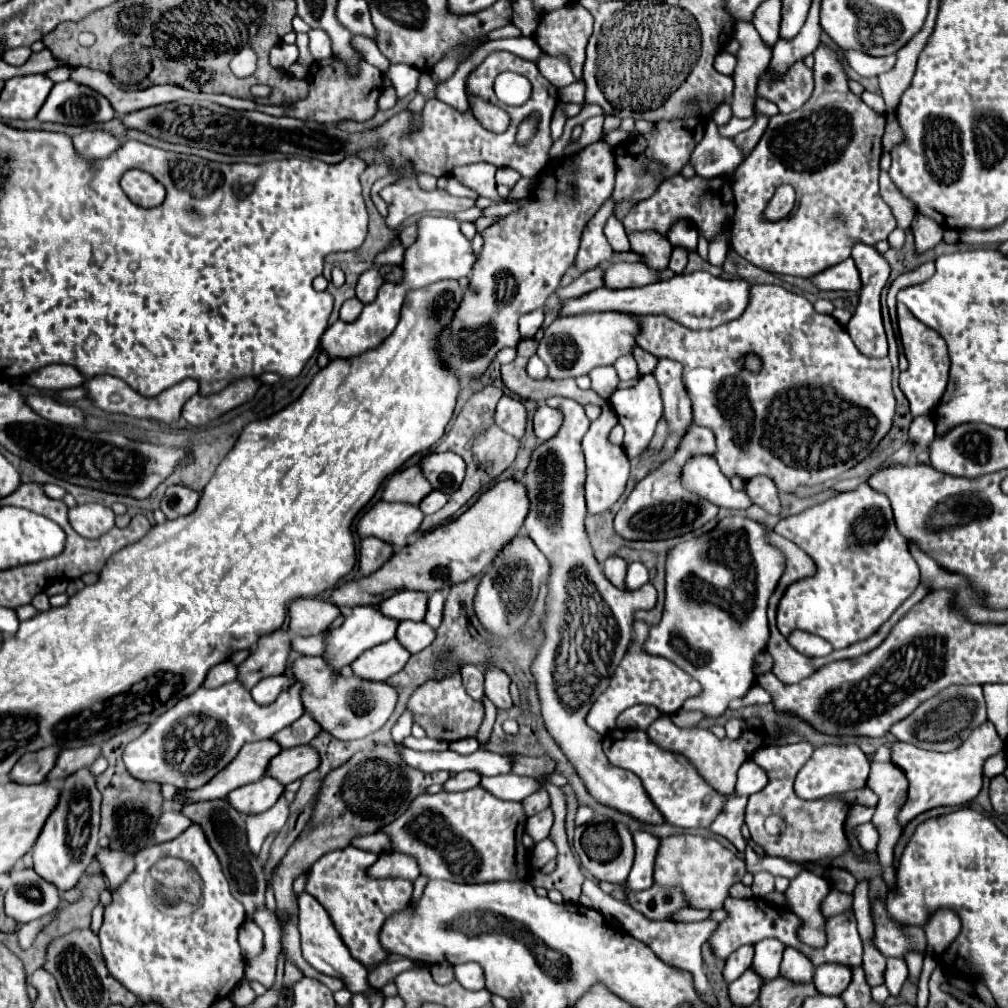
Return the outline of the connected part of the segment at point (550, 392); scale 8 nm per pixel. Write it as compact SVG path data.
M521 340L517 346L517 358L507 364L501 366L501 378L503 384L517 394L523 400L533 400L533 402L545 402L551 396L567 396L577 400L579 404L599 404L603 406L603 398L599 398L593 390L581 390L573 378L567 380L533 380L527 376L525 372L525 364L529 360L529 356L535 354L537 348L537 340Z

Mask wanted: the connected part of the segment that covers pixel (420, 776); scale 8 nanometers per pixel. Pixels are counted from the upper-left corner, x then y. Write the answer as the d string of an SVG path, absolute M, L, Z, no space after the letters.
M385 744L385 746L371 750L371 752L357 752L351 760L347 760L347 764L339 766L337 770L333 770L325 776L313 818L307 824L307 828L301 832L301 836L293 842L293 846L287 850L287 854L283 856L283 860L277 868L275 880L273 880L277 908L293 914L291 922L281 928L283 930L283 948L287 952L287 956L293 958L295 964L303 970L305 976L321 980L333 992L345 988L343 980L315 972L301 958L299 930L297 930L297 898L295 898L293 888L291 888L293 880L303 870L311 868L311 864L315 860L319 860L325 852L345 848L351 842L351 838L363 836L363 834L373 834L383 824L389 824L399 812L403 812L403 808L407 808L411 798L419 796L419 792L425 792L425 788L429 784L443 784L447 778L449 778L449 772L445 772L445 770L425 774L425 772L419 772L419 770L405 766L403 760L399 760L399 754L391 748L391 744Z

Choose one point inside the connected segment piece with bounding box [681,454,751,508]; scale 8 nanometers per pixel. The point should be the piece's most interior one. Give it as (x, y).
(701, 475)

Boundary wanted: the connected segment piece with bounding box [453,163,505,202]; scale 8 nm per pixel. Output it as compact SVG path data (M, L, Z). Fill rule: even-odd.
M474 163L469 166L455 168L453 176L463 182L463 186L475 190L480 197L491 198L495 202L505 202L505 198L499 196L495 188L494 175L497 168L487 163Z

